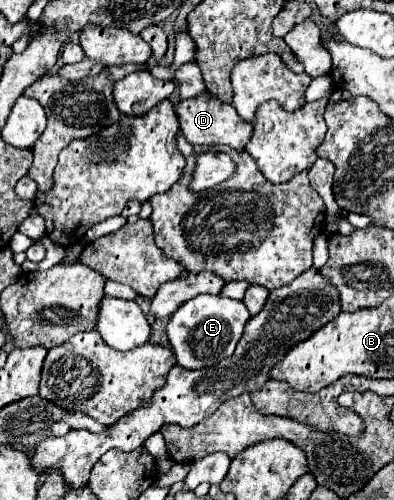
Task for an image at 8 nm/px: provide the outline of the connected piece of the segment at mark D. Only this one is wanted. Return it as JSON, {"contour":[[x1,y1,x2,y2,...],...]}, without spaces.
{"contour":[[208,91,200,93,198,97,178,101,174,111,176,111,178,121,180,121,180,133,192,145,208,147,208,145,224,143,224,145,230,145,236,151,242,151,244,145,248,143,248,139,252,137,252,123,246,123,244,119,240,119,240,115,236,113,234,105,222,103,220,99,216,99]]}

